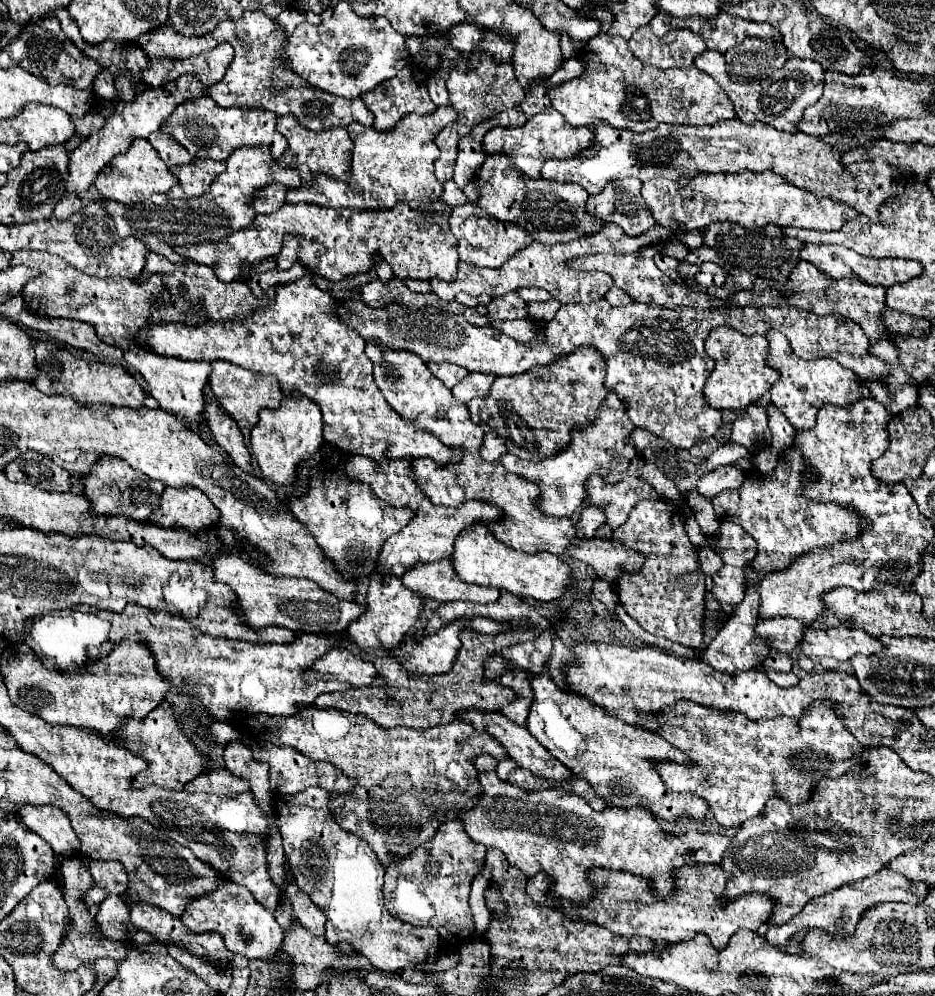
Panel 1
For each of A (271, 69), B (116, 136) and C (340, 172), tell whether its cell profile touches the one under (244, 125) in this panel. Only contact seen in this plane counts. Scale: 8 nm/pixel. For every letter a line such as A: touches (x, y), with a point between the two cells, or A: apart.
A: touches (241, 107)
B: touches (178, 105)
C: touches (284, 136)

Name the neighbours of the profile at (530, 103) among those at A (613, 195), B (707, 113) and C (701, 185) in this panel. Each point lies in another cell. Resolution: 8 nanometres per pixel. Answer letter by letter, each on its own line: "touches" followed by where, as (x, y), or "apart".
A: apart
B: touches (548, 98)
C: apart

